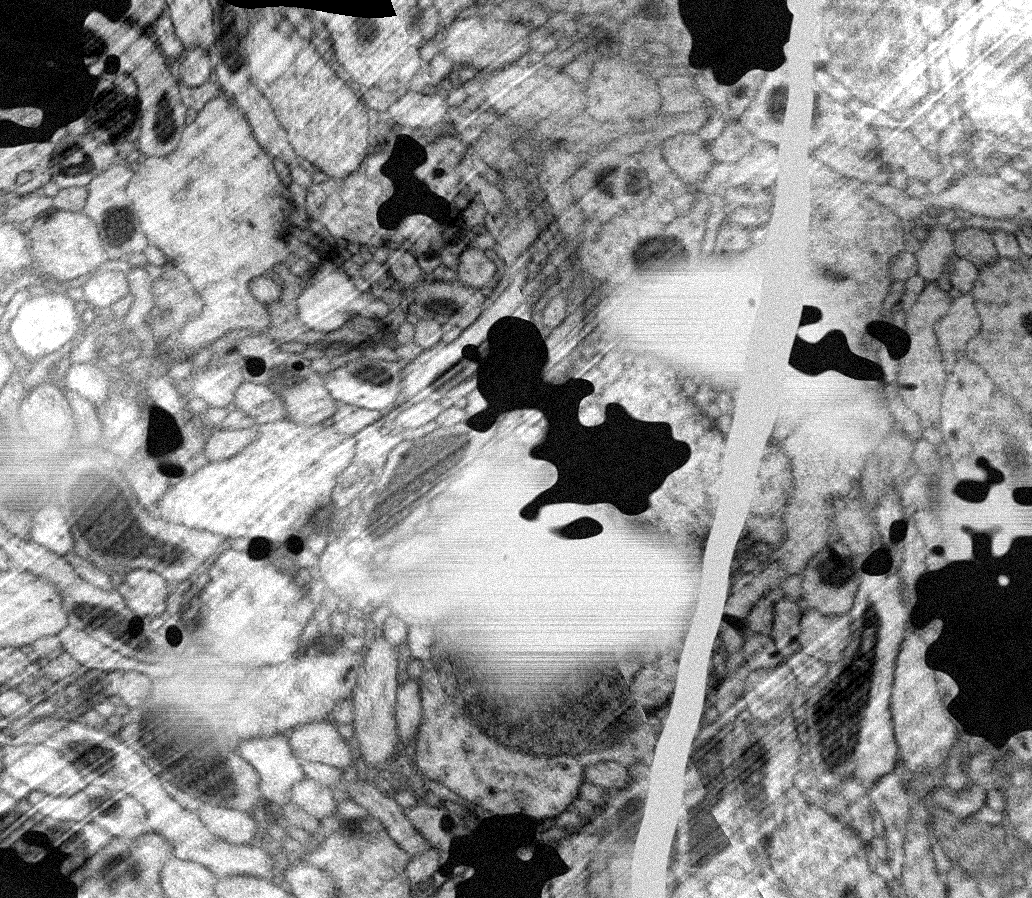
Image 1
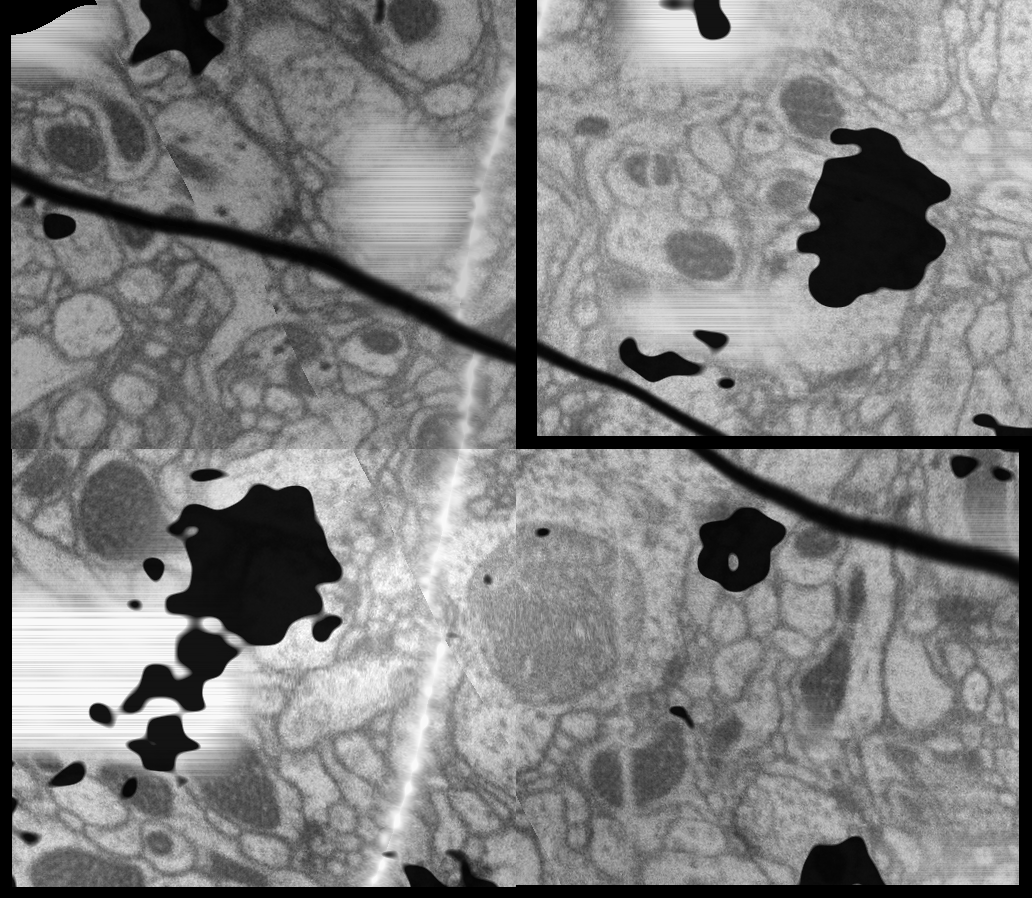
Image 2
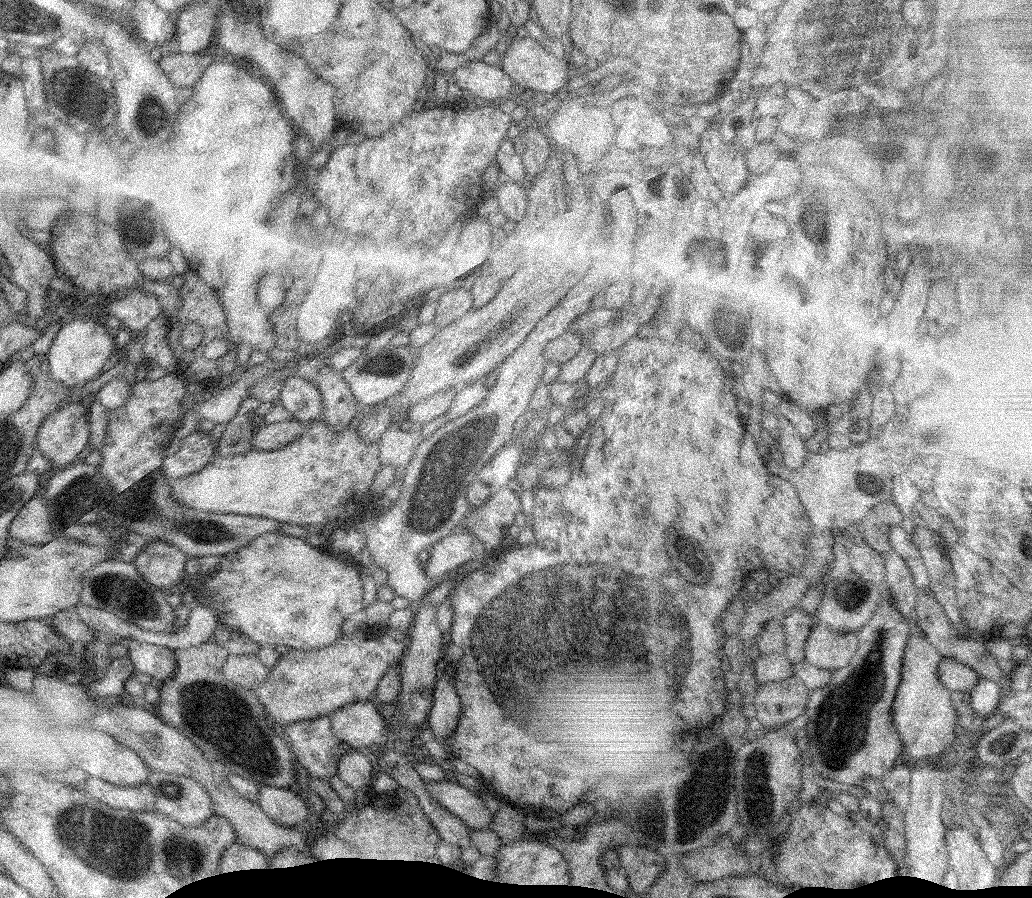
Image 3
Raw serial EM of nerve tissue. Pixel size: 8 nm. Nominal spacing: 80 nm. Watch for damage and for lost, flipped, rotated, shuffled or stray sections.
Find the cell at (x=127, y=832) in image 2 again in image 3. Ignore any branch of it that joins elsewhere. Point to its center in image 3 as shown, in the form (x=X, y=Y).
(x=140, y=799)

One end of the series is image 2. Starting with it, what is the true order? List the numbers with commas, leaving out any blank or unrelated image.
2, 1, 3

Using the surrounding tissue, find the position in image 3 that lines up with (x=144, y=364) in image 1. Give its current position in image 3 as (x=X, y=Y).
(x=169, y=385)

